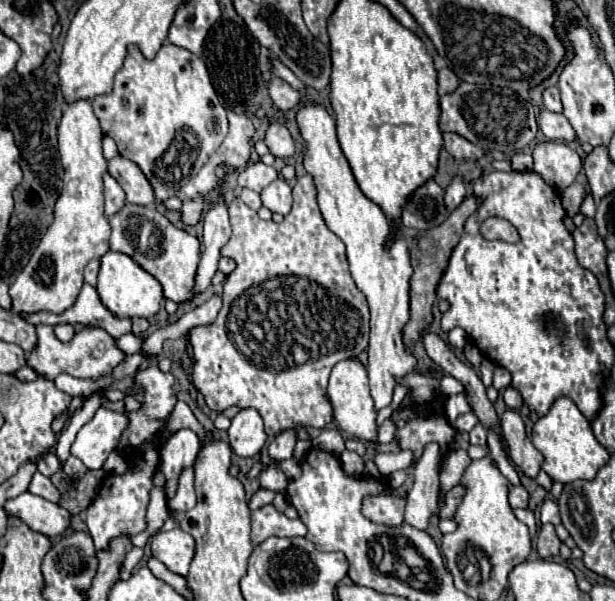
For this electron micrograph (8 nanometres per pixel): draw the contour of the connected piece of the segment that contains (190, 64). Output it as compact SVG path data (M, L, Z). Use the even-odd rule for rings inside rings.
M163 43L153 59L147 59L137 45L129 45L129 53L123 67L115 75L111 93L97 95L93 99L93 111L103 133L113 137L117 143L119 153L141 167L153 185L157 203L173 197L183 183L169 183L155 173L157 161L163 159L163 153L169 149L175 131L189 129L199 139L199 157L191 167L191 177L217 151L227 133L227 113L211 85L205 61L199 55L189 53L189 49L177 49L173 43Z

